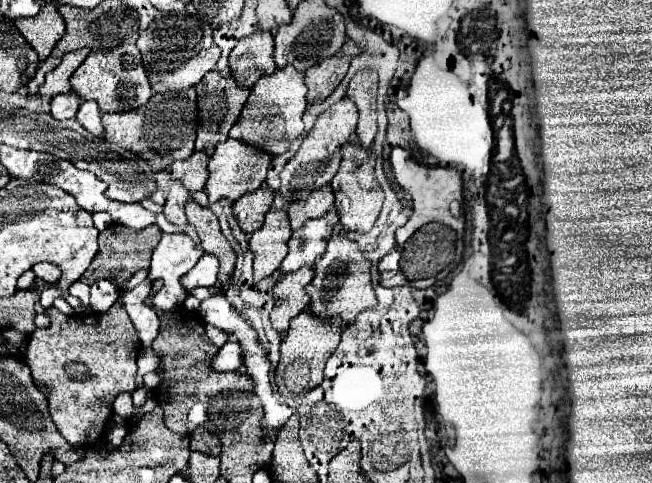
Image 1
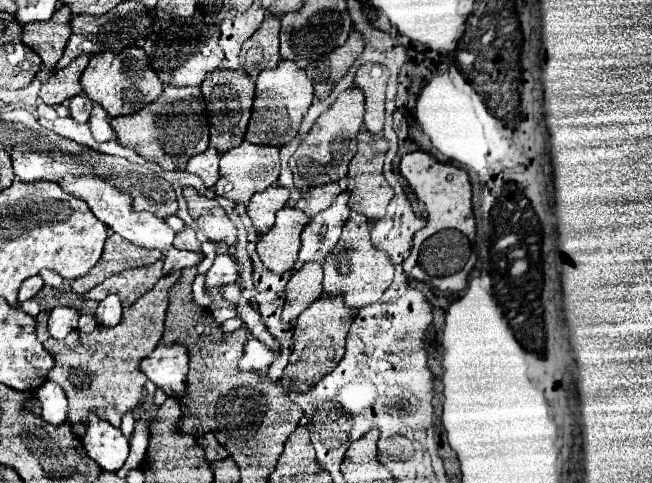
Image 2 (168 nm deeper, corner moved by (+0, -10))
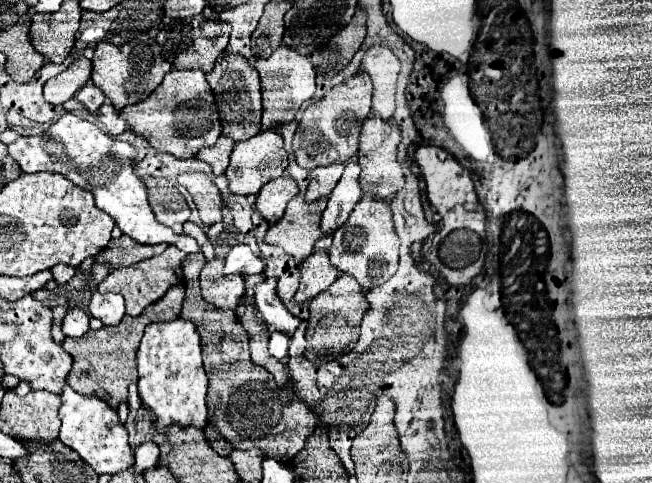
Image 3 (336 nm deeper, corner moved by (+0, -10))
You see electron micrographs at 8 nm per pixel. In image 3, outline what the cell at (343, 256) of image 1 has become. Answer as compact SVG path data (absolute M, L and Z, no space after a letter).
M364 194L350 218L332 234L330 262L338 274L352 274L362 290L372 290L394 276L398 268L400 240L394 234L392 212L386 200L376 200L372 194Z

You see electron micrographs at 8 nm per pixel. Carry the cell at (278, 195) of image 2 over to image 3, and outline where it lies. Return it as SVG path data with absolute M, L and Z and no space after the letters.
M280 176L268 184L262 186L256 198L256 210L262 214L262 218L268 224L276 224L282 214L286 204L298 194L298 186L290 176Z

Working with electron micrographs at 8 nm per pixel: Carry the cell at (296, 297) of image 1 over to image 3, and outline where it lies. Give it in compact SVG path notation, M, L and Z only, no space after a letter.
M316 250L300 264L300 288L292 298L294 304L302 304L320 292L324 292L338 278L336 268L328 260L326 250Z

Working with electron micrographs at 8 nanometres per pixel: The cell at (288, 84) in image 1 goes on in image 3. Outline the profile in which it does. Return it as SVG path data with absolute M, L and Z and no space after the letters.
M280 46L270 58L258 60L254 66L260 74L262 84L262 130L280 130L294 120L304 100L314 98L314 68L306 56L300 56L292 48Z

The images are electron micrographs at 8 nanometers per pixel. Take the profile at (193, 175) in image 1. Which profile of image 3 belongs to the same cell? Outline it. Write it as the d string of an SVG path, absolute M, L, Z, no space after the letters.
M220 136L218 142L210 148L202 148L196 158L210 164L212 166L212 174L214 176L220 176L224 174L224 170L228 168L228 158L230 158L230 152L232 152L232 146L234 146L234 140L226 138L226 136Z

